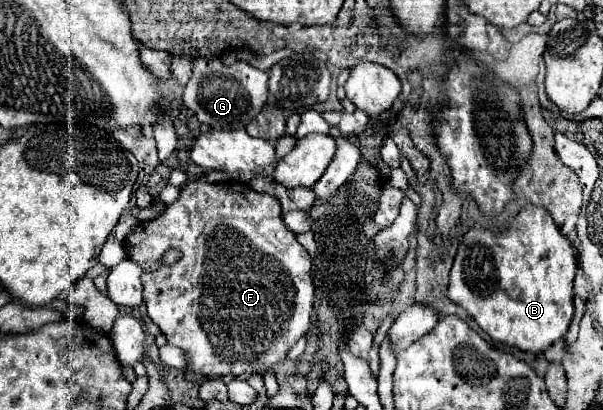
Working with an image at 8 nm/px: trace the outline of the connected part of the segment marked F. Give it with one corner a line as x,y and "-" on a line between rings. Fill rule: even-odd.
200,177
196,181
190,181
188,185
184,185
180,189
180,197
168,205
156,219
152,221
144,221
140,223
124,241
124,247
130,255
130,259
134,259
138,265
144,267
144,275
142,275
142,283
144,283
144,303
148,309
150,319
160,327
160,331
166,335
170,345
176,345
180,349
184,349
188,353
188,371
196,373
196,375
206,375
206,377
238,377
238,375
250,375
250,373
264,373
266,369
270,369
272,365
276,365
278,361
282,361
286,357
286,353
290,351
290,347
302,337
306,335
308,327
310,327
310,319
312,319
312,301
314,301
314,283
312,283
312,259
306,253
306,249
296,241
296,235
286,229
286,225
282,223
282,211
280,211
280,203
278,199
264,195
264,193
256,193
252,191
248,185
240,185
234,181
226,181
226,183
208,183
206,177
-
170,249
178,249
182,253
182,257
174,263
174,265
162,265
160,257

